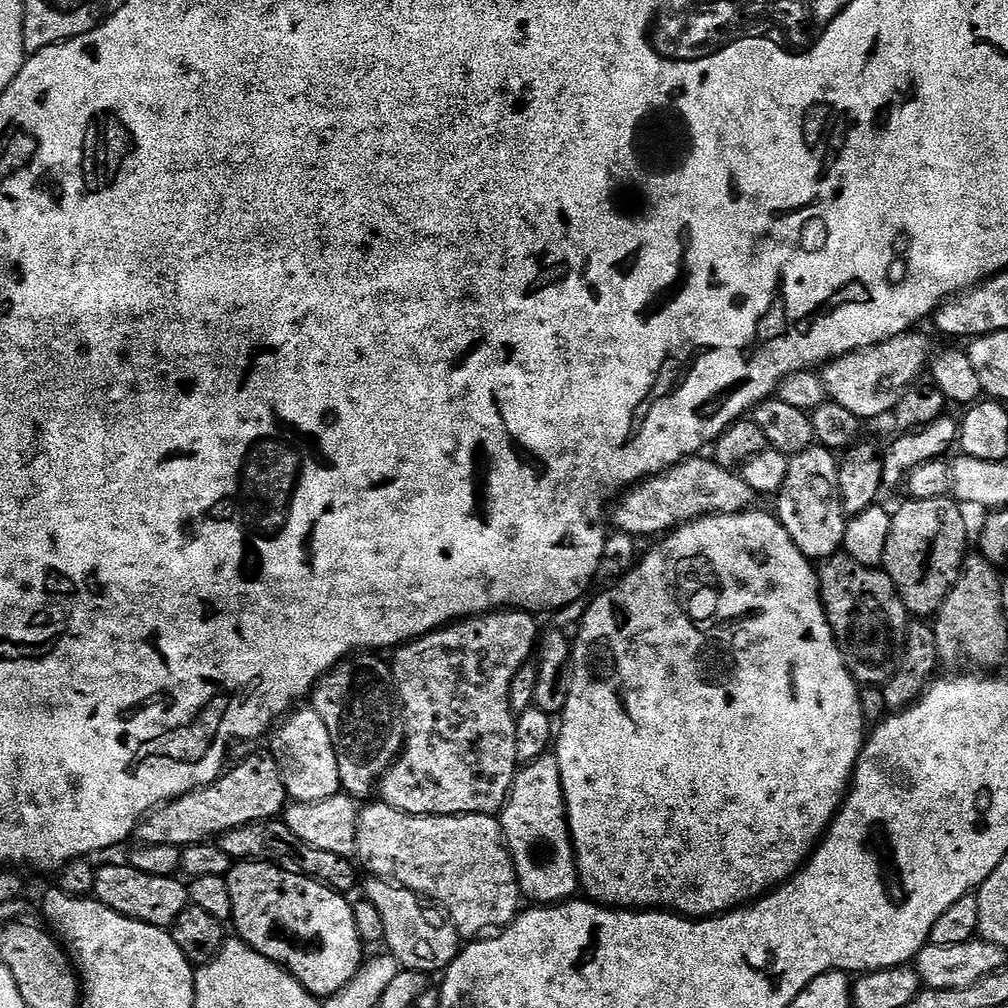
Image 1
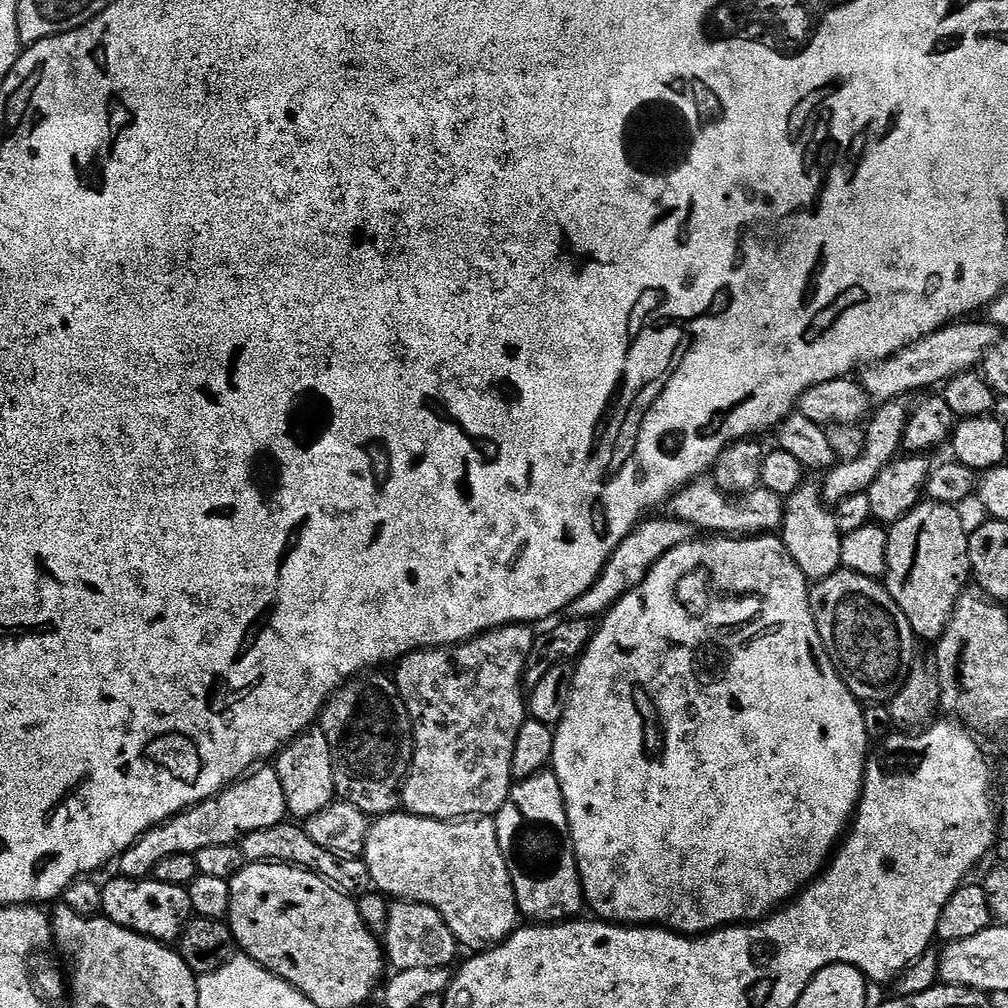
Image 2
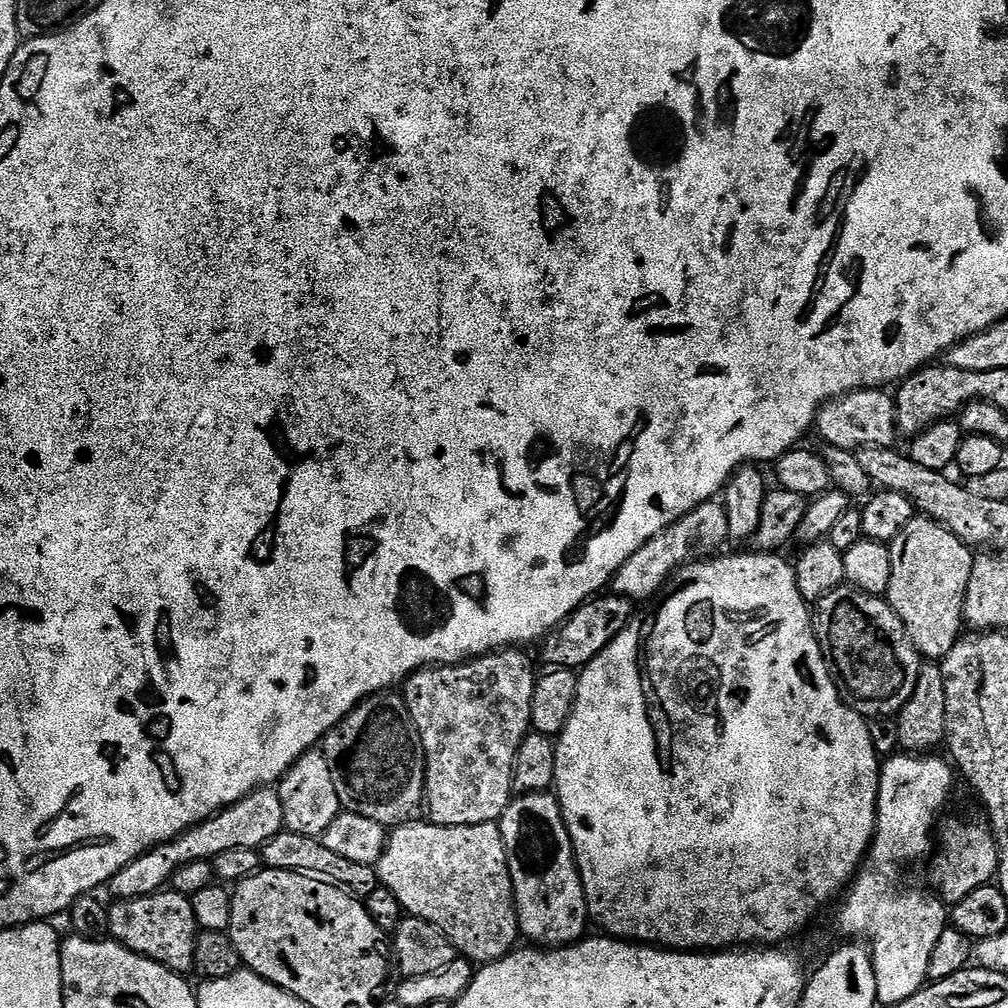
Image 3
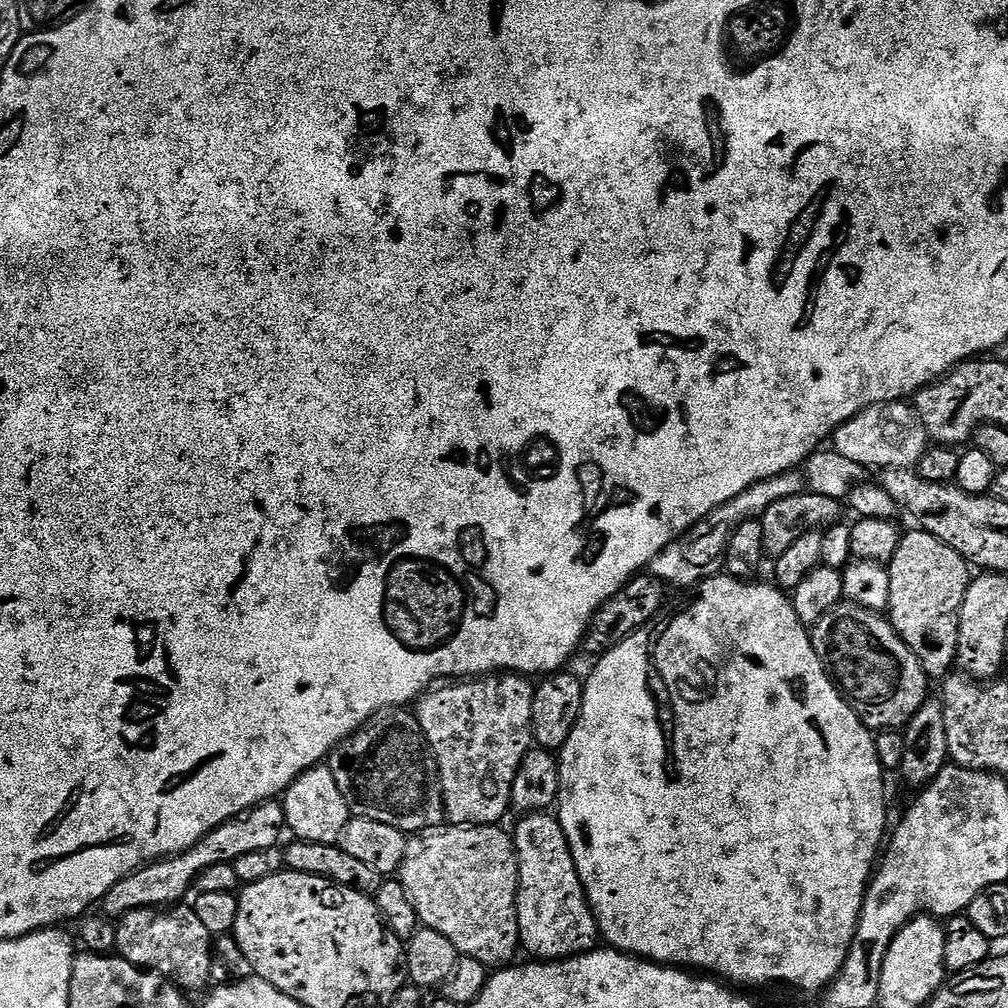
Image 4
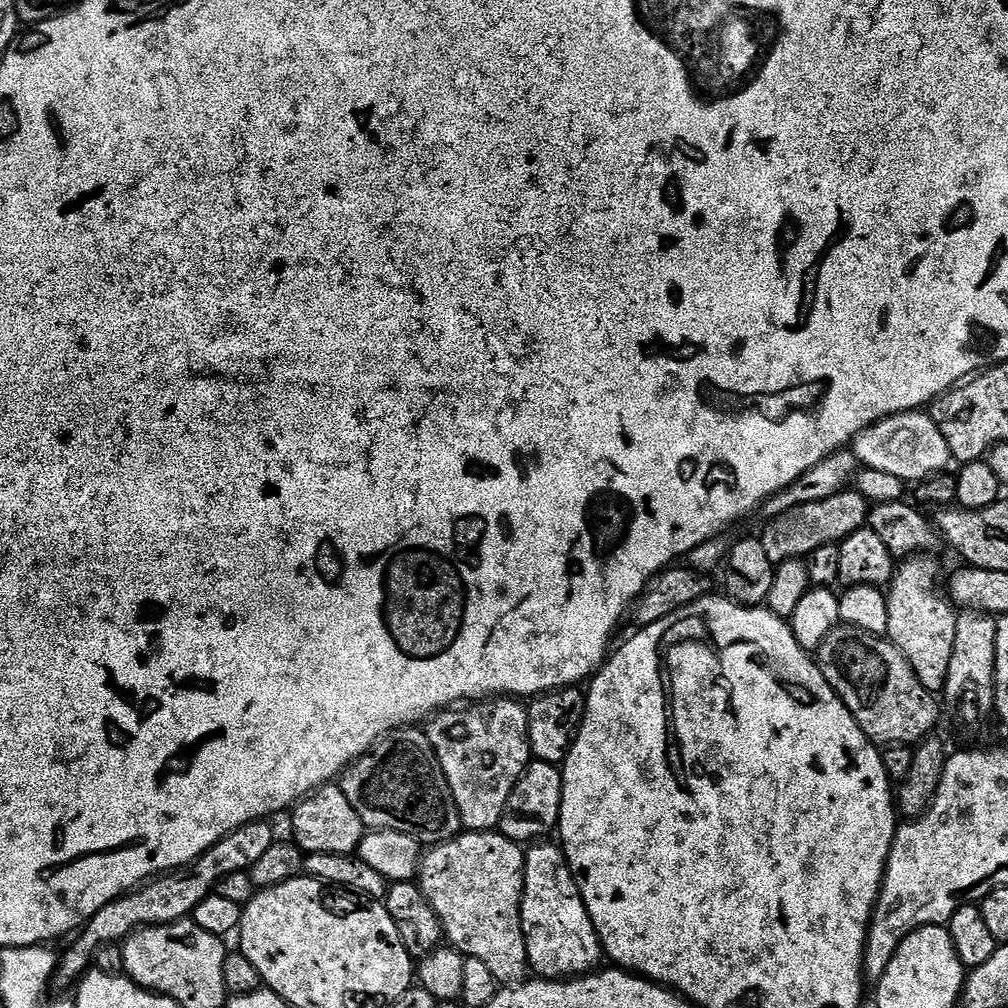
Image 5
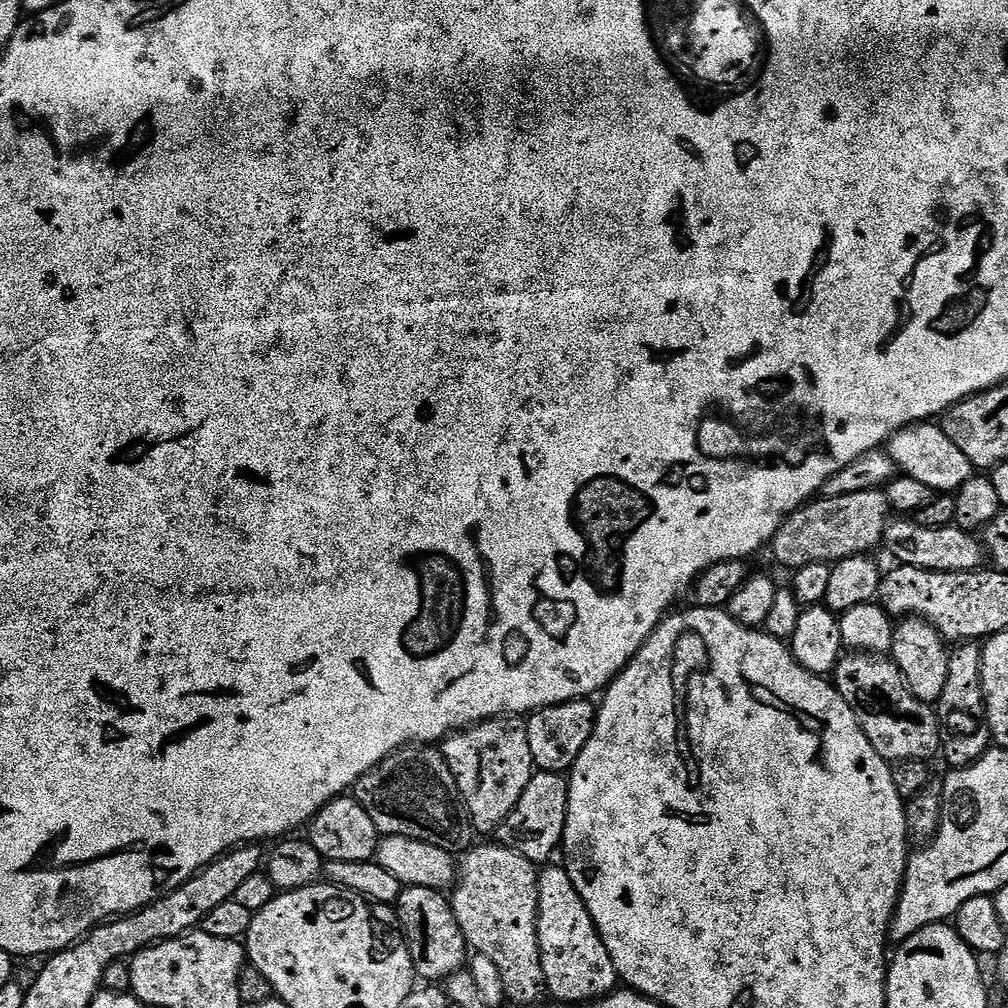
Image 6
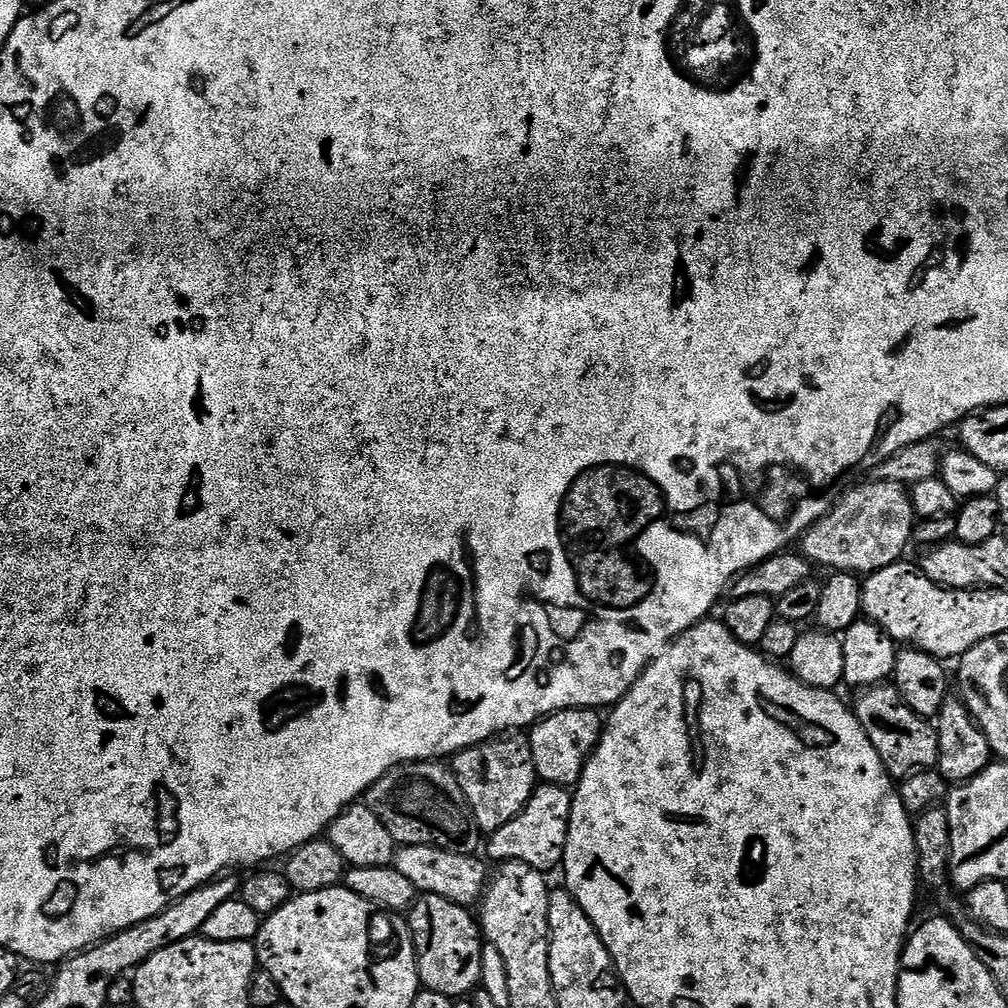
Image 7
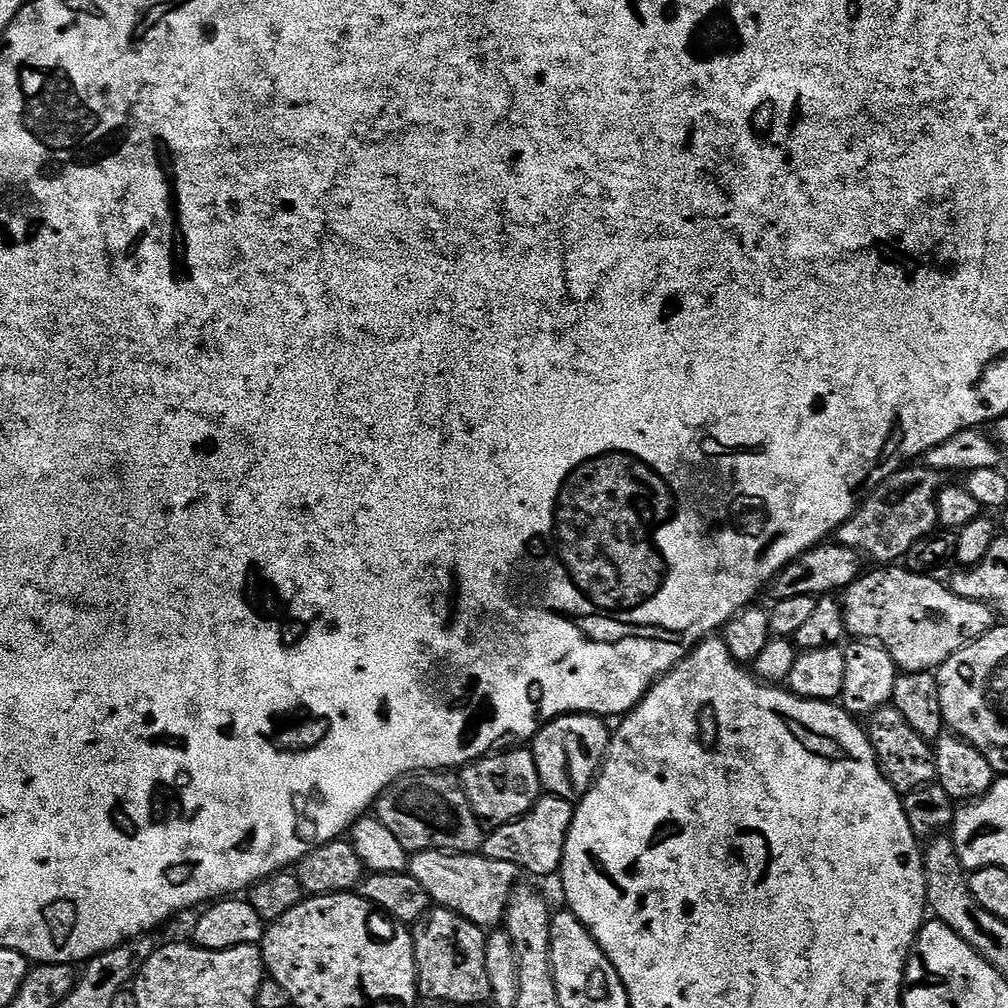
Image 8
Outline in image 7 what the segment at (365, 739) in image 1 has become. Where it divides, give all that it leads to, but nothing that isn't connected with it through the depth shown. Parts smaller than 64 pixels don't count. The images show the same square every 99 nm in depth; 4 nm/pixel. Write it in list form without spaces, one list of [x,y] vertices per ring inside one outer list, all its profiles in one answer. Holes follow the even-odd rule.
[[[447,763],[399,764],[378,778],[378,782],[374,782],[374,786],[364,793],[362,800],[370,810],[374,810],[374,814],[378,814],[382,826],[390,830],[397,845],[430,846],[463,856],[471,856],[479,844],[481,847],[480,827],[466,802],[466,794],[462,794],[462,786],[458,786],[456,775]]]

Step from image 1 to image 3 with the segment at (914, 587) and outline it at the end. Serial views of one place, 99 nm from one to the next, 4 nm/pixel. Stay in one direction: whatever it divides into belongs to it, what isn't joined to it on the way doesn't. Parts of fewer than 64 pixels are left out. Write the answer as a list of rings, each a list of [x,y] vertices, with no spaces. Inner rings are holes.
[[[913,515],[912,521],[890,542],[890,586],[886,593],[888,605],[902,618],[902,626],[921,657],[928,662],[943,661],[950,650],[954,650],[956,641],[962,635],[964,623],[964,599],[966,586],[970,586],[970,570],[974,552],[963,540],[959,540],[952,531],[927,516]]]

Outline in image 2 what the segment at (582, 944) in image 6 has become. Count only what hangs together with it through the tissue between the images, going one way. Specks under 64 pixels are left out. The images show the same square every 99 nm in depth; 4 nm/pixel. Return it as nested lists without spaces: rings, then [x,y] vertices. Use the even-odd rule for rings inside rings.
[[[545,770],[515,781],[494,819],[521,917],[542,924],[559,924],[579,917],[586,908],[584,888],[580,884],[562,786],[556,773]]]

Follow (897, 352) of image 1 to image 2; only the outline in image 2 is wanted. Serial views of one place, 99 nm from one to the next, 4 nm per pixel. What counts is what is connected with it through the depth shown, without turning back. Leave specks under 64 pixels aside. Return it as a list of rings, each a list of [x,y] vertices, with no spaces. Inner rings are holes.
[[[972,318],[967,322],[953,322],[947,328],[940,328],[934,334],[930,334],[926,338],[910,345],[906,350],[894,354],[889,360],[878,360],[875,364],[867,365],[863,369],[864,378],[862,378],[862,385],[864,392],[868,395],[869,400],[883,402],[885,400],[911,397],[911,392],[916,392],[919,388],[928,388],[924,390],[935,389],[932,387],[936,383],[939,385],[941,382],[953,380],[958,374],[979,369],[983,365],[985,358],[990,354],[990,350],[994,350],[999,346],[1001,339],[1002,329],[989,324],[985,319]]]

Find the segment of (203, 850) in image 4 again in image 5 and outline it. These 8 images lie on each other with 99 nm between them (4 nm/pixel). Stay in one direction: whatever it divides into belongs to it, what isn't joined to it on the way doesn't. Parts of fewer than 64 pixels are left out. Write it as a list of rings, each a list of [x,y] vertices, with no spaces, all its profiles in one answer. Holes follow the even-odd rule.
[[[267,819],[253,820],[251,824],[234,830],[226,838],[210,846],[210,850],[201,854],[193,864],[149,879],[139,888],[134,888],[125,896],[119,896],[114,902],[102,906],[102,910],[98,910],[98,914],[94,914],[94,918],[90,918],[79,935],[71,941],[73,944],[65,950],[64,956],[62,952],[55,979],[79,981],[93,967],[96,950],[103,944],[123,942],[140,928],[151,928],[154,924],[173,924],[179,920],[189,919],[193,910],[207,896],[215,893],[218,882],[222,882],[226,874],[251,870],[254,862],[258,862],[258,858],[263,858],[266,850],[270,850],[270,846],[276,844],[278,833],[268,824],[271,823]]]

